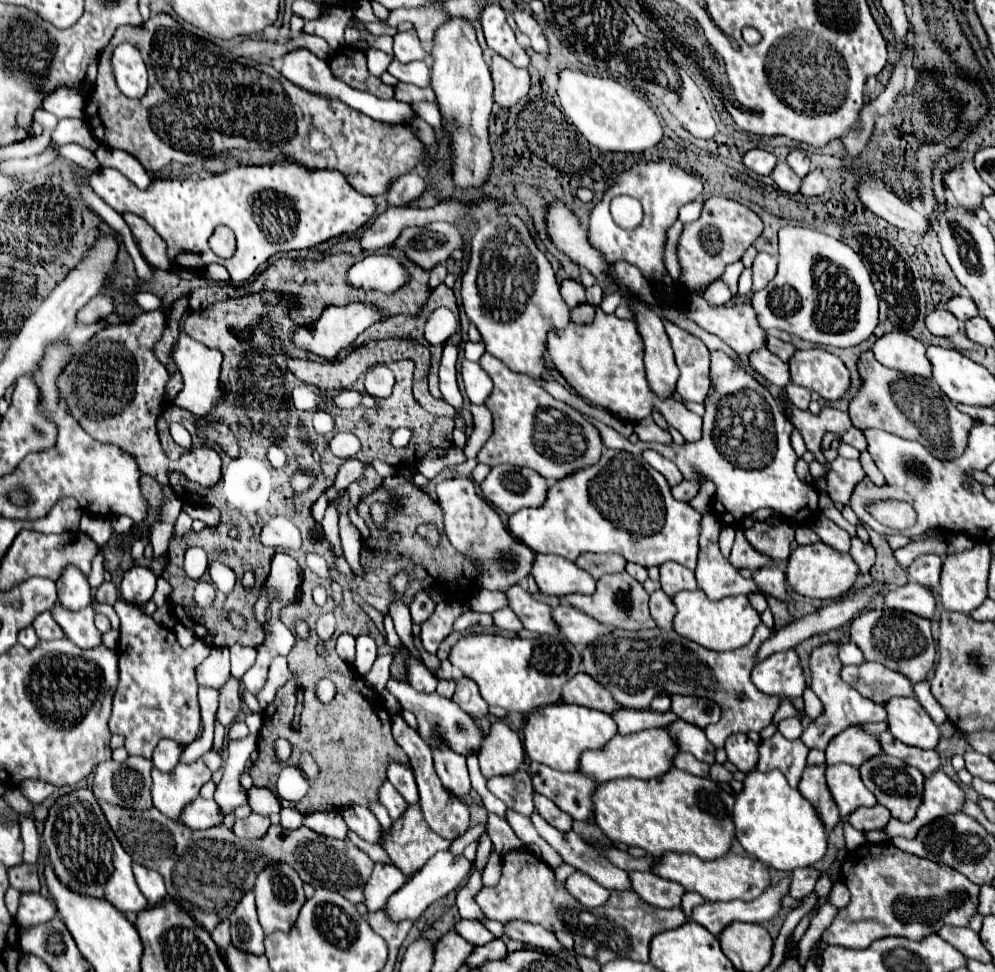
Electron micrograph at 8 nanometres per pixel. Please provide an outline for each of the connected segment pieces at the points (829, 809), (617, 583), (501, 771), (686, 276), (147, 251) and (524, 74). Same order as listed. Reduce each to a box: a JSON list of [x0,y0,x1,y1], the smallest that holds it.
[[799,763,839,831],[565,571,657,631],[479,721,525,779],[679,197,763,291],[123,213,172,270],[491,55,531,107]]

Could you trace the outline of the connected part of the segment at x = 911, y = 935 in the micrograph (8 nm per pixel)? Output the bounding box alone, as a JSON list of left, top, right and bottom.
[823,843,979,949]

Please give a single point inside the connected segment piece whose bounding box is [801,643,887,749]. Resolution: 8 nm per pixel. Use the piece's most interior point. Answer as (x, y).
(842, 706)

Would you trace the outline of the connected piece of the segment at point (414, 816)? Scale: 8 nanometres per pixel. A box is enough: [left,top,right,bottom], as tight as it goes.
[385,807,451,873]

